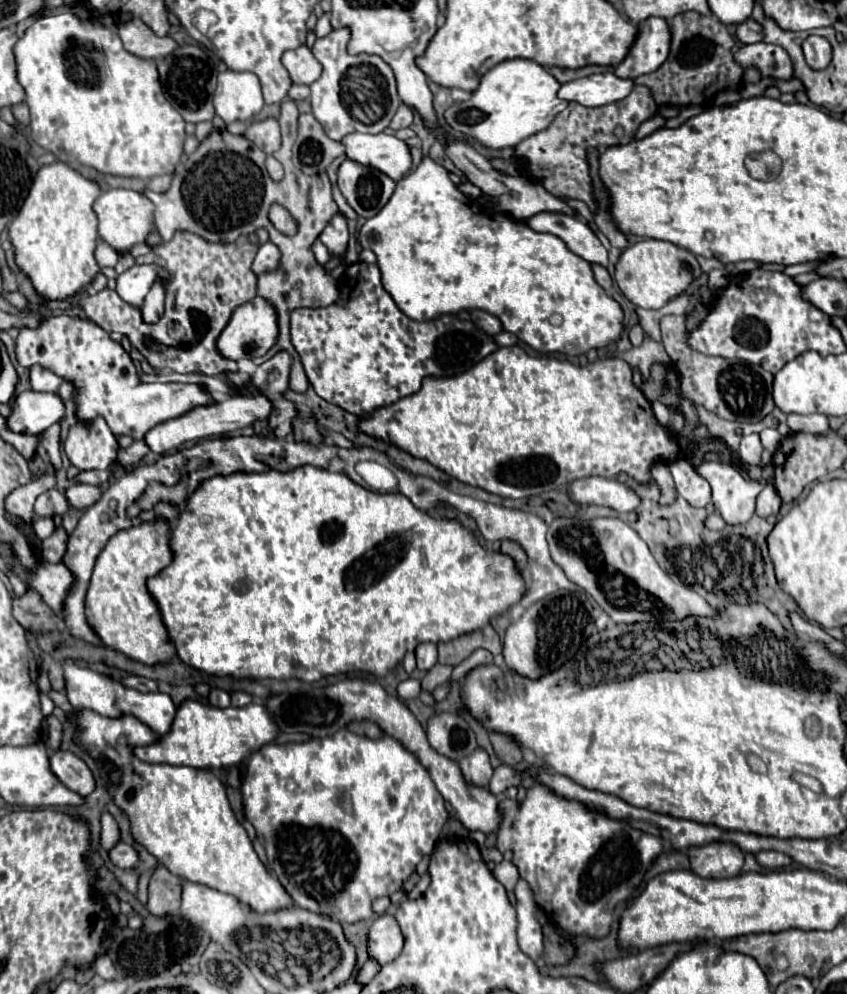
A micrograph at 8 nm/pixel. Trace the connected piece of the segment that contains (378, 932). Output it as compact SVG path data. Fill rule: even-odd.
M380 915L374 919L368 933L368 955L380 965L394 961L402 951L402 933L392 915Z

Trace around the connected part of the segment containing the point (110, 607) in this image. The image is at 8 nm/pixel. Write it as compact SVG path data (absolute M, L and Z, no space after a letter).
M154 519L112 535L96 559L86 595L86 617L102 643L146 665L166 663L176 655L160 609L146 589L146 579L172 563L170 531L166 519Z

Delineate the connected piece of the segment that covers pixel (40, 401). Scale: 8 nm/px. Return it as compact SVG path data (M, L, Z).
M24 391L14 399L12 413L6 417L6 427L14 433L40 435L64 415L64 403L56 393Z

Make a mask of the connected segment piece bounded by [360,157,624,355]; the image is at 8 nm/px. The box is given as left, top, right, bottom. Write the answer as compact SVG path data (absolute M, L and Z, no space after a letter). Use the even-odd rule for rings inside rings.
M424 157L422 163L412 171L408 173L404 179L400 179L396 183L396 189L390 197L390 201L370 219L366 219L366 223L360 227L360 245L364 249L372 249L374 255L376 255L376 265L380 267L380 275L382 275L382 285L384 289L390 293L390 297L394 299L394 303L398 305L398 309L408 315L410 319L414 321L430 321L438 315L454 315L458 311L470 311L470 309L484 309L488 311L490 315L498 317L504 331L508 333L514 333L520 341L524 341L526 345L530 345L532 349L536 351L542 351L542 353L564 353L564 355L584 355L588 349L600 349L600 347L606 347L610 343L616 343L620 341L622 337L622 319L624 319L624 313L622 313L622 307L618 301L614 301L600 285L598 281L594 279L594 271L592 271L592 263L580 259L578 255L570 253L570 249L566 249L564 241L550 235L550 233L538 233L538 231L532 231L524 221L520 219L514 219L510 215L488 215L484 213L484 209L476 203L476 201L468 201L458 189L456 185L450 181L448 177L448 171L434 163L430 157Z

